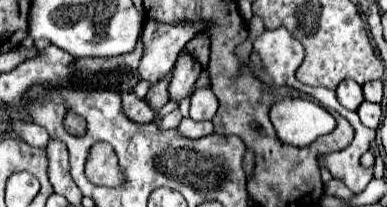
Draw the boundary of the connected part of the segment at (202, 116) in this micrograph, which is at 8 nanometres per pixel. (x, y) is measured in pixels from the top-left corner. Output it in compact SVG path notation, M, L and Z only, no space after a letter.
M209 86L197 88L191 96L191 118L193 120L211 120L219 108L219 102Z

